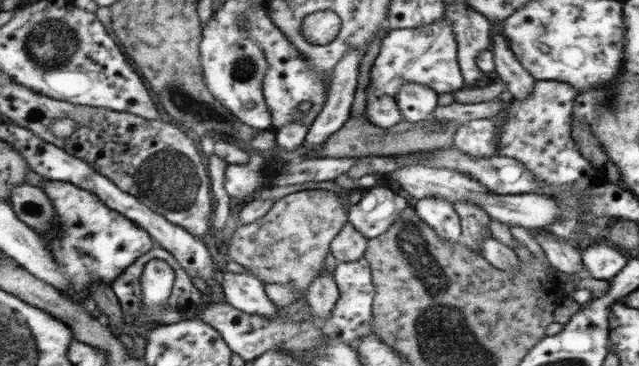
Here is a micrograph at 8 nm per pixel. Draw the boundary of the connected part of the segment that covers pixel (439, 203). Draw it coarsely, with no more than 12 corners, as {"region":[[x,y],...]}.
{"region":[[437,196],[412,203],[437,236],[460,242],[454,204]]}

